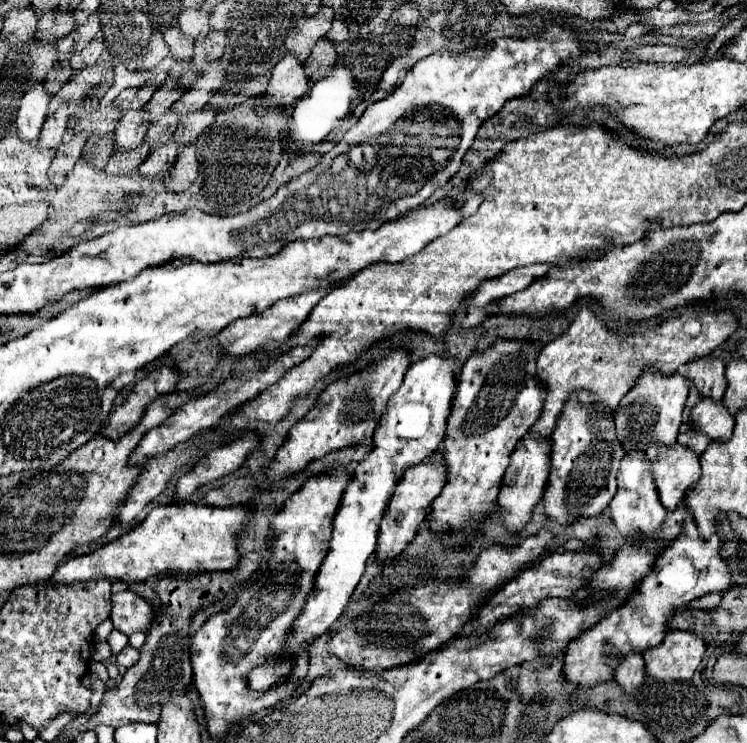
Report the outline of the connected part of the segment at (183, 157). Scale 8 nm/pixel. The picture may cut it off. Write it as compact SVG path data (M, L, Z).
M196 146L182 148L178 152L176 164L168 172L166 190L170 192L186 192L198 178L198 160L196 160Z

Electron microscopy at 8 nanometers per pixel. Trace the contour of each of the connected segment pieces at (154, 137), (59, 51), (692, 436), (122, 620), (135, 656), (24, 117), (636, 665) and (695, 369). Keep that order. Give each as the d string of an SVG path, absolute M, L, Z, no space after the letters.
M170 108L164 116L160 116L158 122L150 124L148 134L146 134L146 138L144 138L144 140L150 144L150 152L156 150L158 146L166 144L166 142L172 138L176 126L178 126L178 120L176 120L176 112L172 112L172 108Z
M92 14L80 28L72 30L64 40L56 42L56 62L70 60L72 54L80 52L86 44L90 44L100 30L100 20L96 14Z
M688 430L686 434L680 434L678 436L678 444L684 444L686 448L690 448L696 456L700 456L706 448L708 448L708 438L706 436L700 436L698 432L692 432L692 430Z
M118 592L112 596L112 614L110 620L116 630L132 636L136 632L148 632L148 626L154 620L152 606L134 592Z
M126 646L116 658L118 658L118 666L130 668L130 666L134 666L140 660L140 652L136 648L132 648L132 646Z
M42 84L32 86L32 90L24 94L24 98L20 100L18 116L16 116L16 128L18 128L20 140L34 142L40 136L50 100L52 96L44 90Z
M628 654L616 670L616 682L622 686L626 696L634 696L644 678L644 660L640 654Z
M718 358L694 360L688 364L688 380L698 388L702 398L722 400L726 392L724 362Z

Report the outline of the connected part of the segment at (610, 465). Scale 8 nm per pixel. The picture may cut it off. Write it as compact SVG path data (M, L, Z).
M574 398L568 400L552 432L552 468L544 492L546 516L566 528L580 516L590 518L606 510L618 490L616 474L622 458L624 450L612 432L612 418L596 414Z

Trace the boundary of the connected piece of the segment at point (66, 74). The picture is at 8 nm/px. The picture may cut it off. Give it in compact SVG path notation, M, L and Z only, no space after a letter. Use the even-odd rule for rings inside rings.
M56 64L56 66L52 68L52 72L50 72L52 82L50 82L50 80L46 80L46 82L44 82L44 84L46 84L46 88L48 88L48 92L50 92L50 94L58 92L58 88L60 88L64 82L68 82L68 78L70 78L72 74L74 74L74 72L70 70L70 66L64 66L64 68L62 68L62 66L58 66L58 64Z

